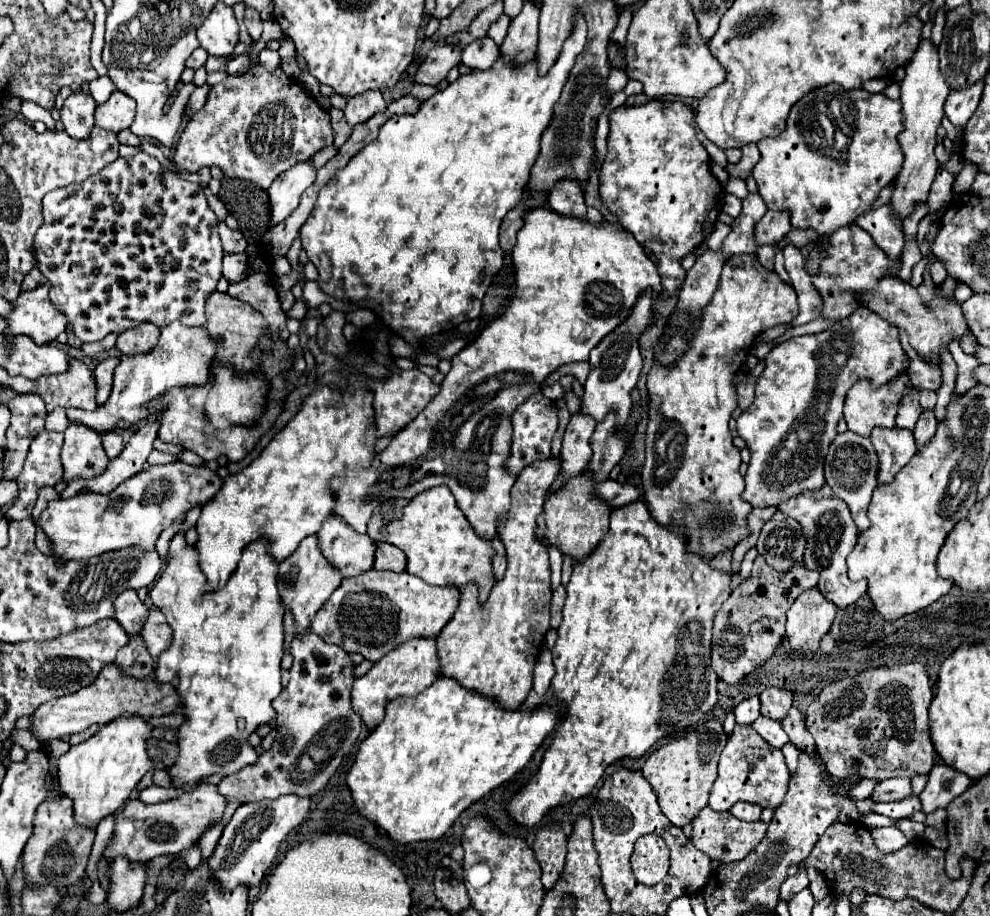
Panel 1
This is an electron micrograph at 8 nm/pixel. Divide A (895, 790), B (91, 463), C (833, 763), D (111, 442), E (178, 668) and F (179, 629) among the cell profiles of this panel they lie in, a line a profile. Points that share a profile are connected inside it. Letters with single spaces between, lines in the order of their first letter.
A
B
C
D
E F

